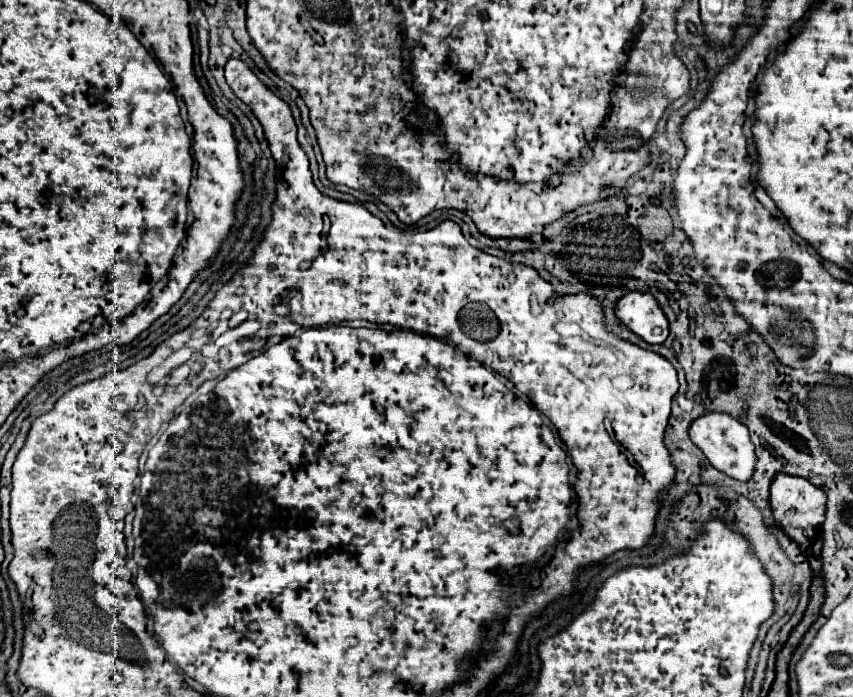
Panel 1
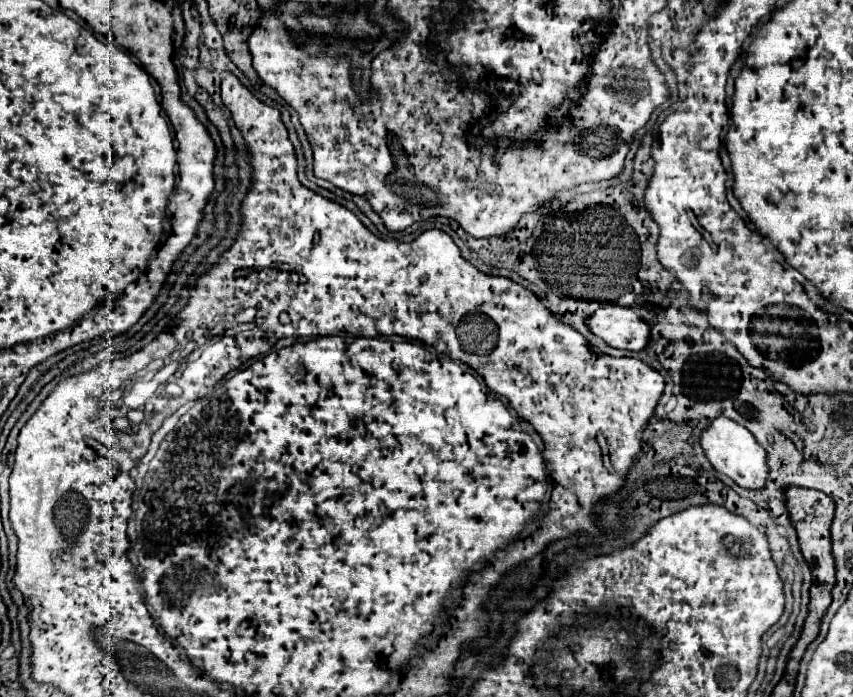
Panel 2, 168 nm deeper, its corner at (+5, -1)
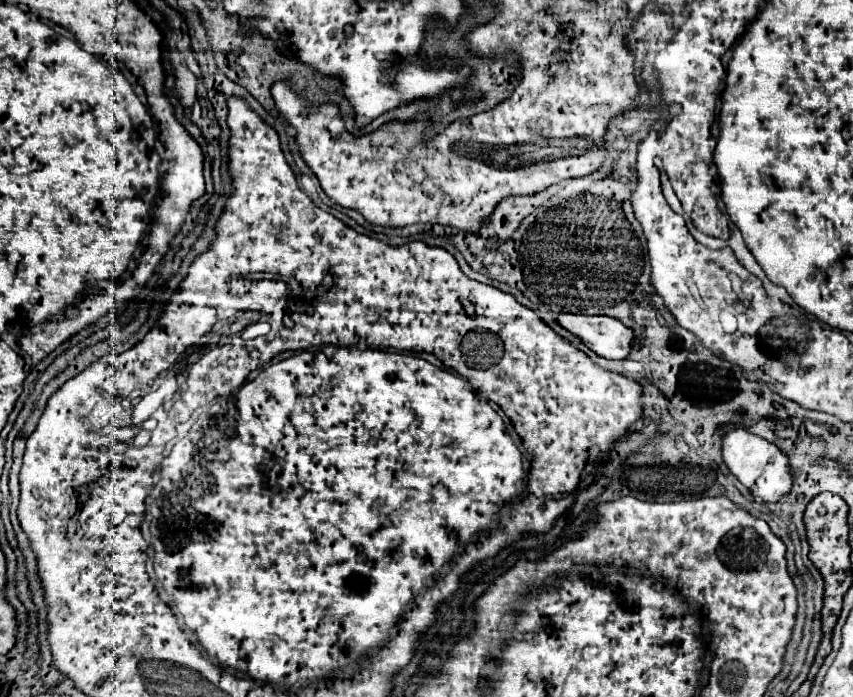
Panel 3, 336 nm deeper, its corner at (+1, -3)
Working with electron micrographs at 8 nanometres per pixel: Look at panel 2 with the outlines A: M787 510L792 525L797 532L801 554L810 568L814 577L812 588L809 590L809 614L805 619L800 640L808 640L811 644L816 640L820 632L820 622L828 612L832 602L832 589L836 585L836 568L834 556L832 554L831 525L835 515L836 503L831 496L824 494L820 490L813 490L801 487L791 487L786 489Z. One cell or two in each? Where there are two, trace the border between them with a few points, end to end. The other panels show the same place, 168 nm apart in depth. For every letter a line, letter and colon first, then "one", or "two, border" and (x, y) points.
A: one

